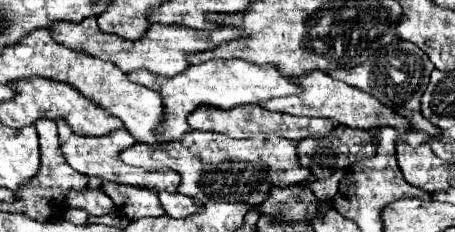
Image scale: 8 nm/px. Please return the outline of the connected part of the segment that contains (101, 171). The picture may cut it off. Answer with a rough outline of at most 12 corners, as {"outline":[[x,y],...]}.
{"outline":[[59,127],[67,163],[89,177],[177,193],[177,171],[121,161],[135,145],[127,129],[85,137]]}

